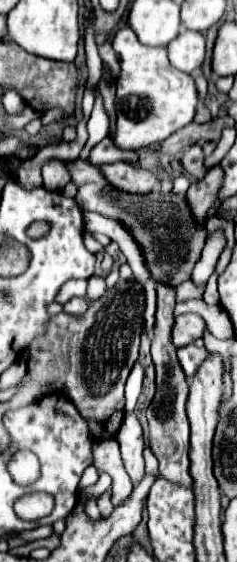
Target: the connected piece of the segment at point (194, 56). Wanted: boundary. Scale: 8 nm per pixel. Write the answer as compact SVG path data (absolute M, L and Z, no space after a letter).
M180 32L172 44L166 46L168 50L168 60L174 68L192 74L194 70L200 68L204 60L204 50L206 50L206 40L200 32Z

